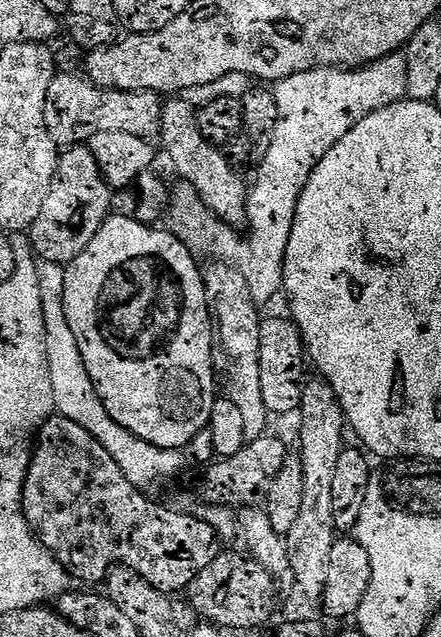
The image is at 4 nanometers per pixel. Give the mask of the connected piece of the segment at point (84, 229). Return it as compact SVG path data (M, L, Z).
M71 146L60 155L55 181L40 214L29 229L34 255L64 266L76 260L93 242L97 230L105 223L111 208L113 189L107 184L98 162L87 146Z

